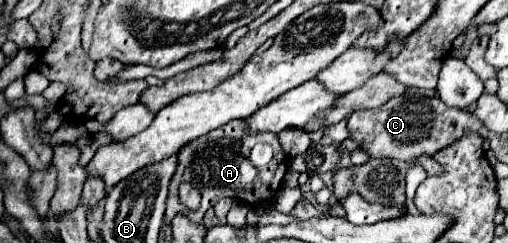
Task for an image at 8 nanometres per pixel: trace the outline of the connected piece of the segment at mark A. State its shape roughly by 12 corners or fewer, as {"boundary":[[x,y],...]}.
{"boundary":[[244,119],[180,149],[164,221],[180,213],[178,185],[202,195],[202,223],[224,197],[272,201],[288,159],[274,133]]}

